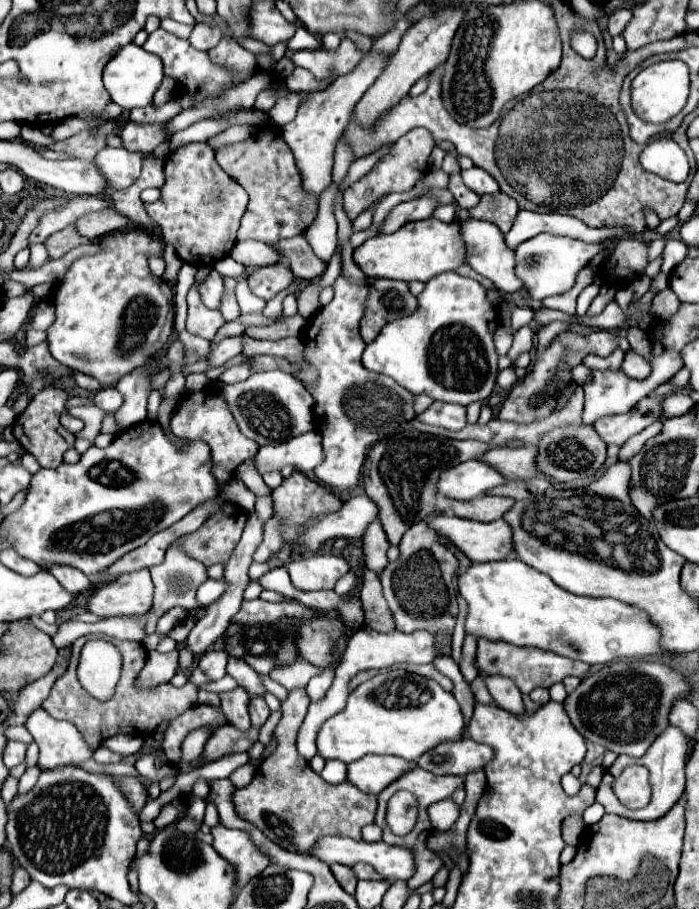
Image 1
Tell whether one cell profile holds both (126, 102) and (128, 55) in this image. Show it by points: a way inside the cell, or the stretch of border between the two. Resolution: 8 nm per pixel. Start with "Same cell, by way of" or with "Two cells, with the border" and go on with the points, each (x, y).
Same cell, by way of (130, 80)

